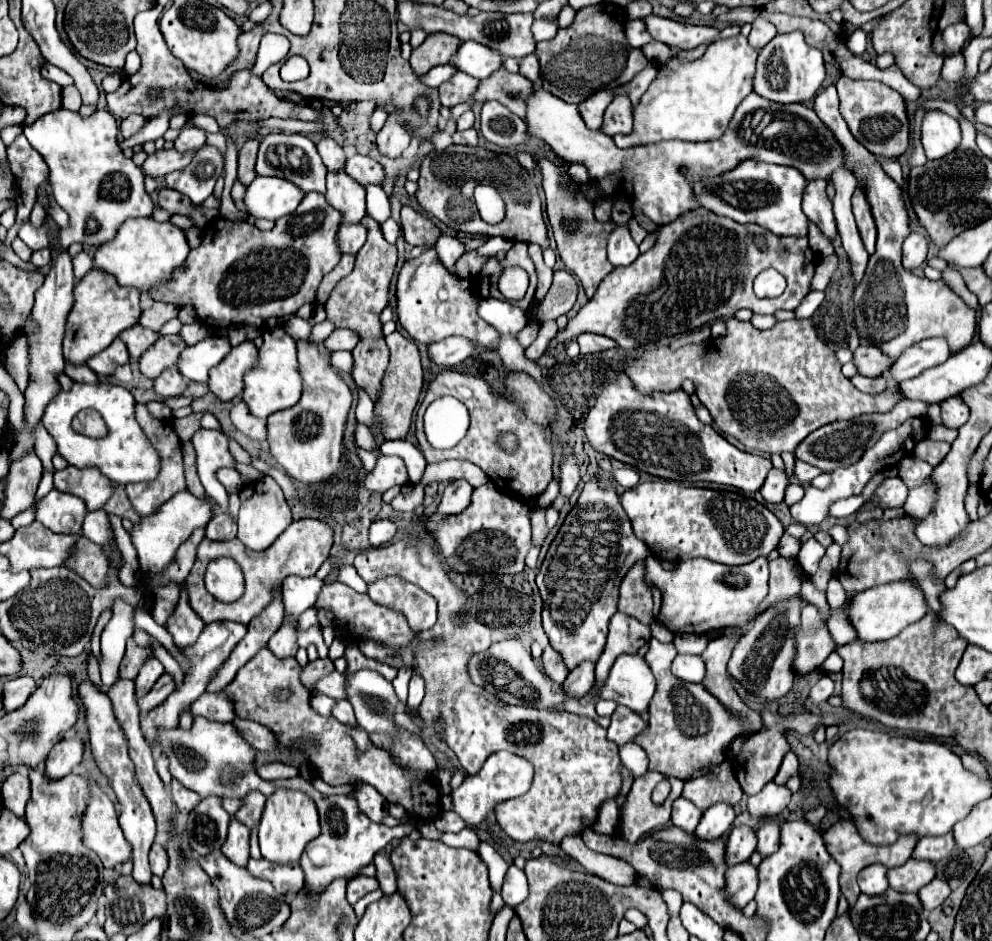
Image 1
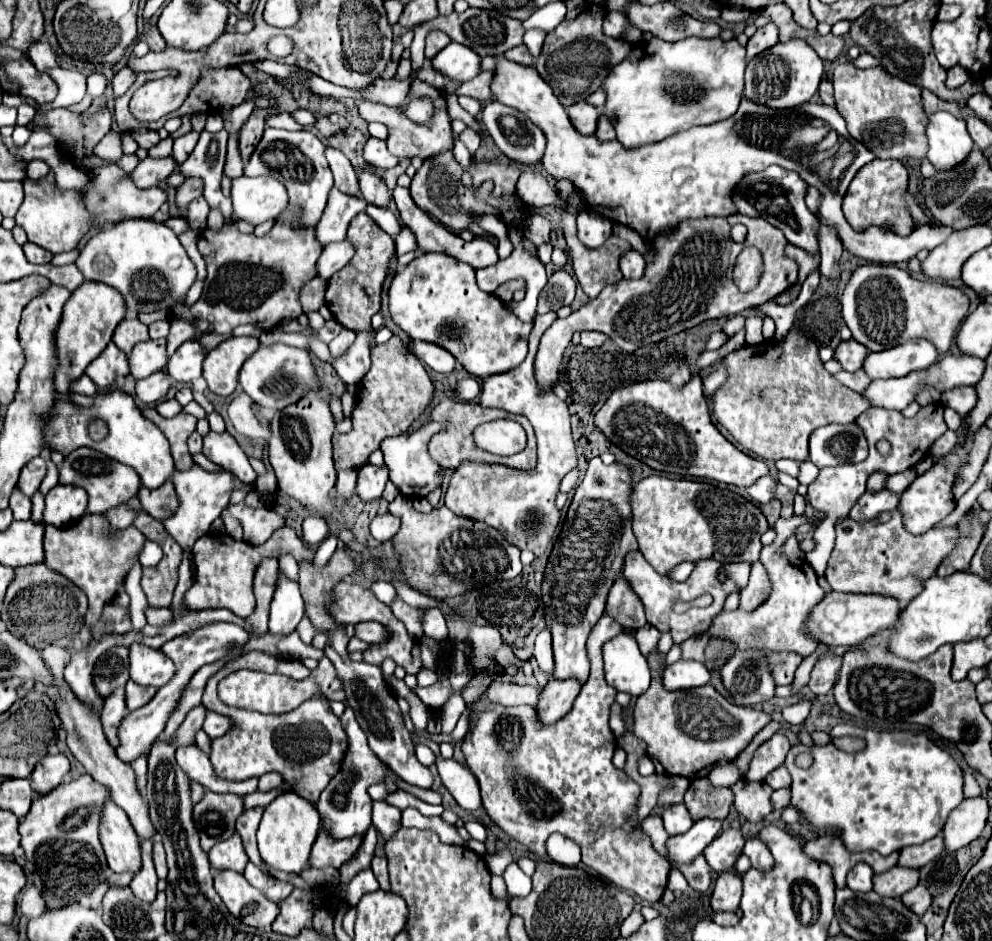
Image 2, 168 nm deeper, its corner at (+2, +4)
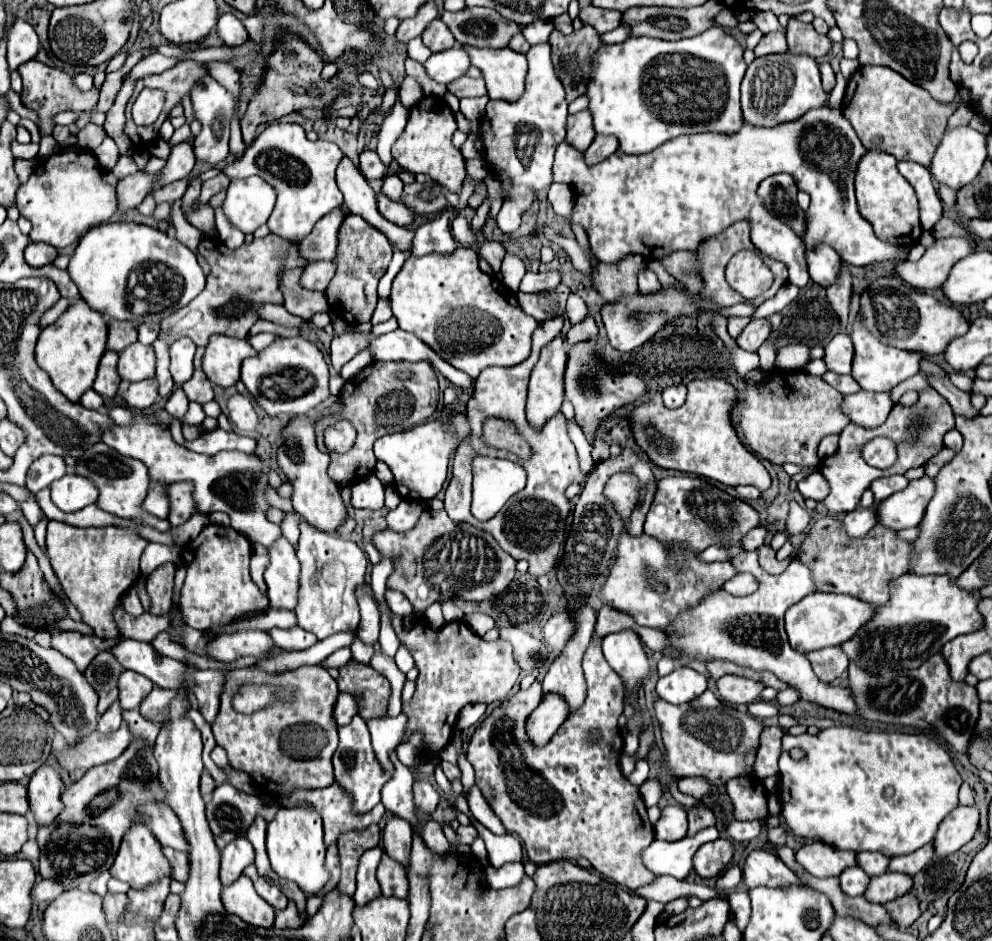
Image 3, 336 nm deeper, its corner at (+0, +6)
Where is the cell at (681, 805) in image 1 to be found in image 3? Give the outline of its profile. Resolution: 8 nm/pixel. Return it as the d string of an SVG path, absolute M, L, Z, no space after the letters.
M666 806L654 824L654 838L664 842L676 842L686 836L688 822L686 812L680 806Z

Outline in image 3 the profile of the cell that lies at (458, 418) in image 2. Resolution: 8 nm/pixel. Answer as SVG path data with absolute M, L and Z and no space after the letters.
M488 420L484 424L484 440L490 446L512 450L520 458L528 458L528 454L530 454L528 444L522 440L522 436L516 432L516 428L504 420Z

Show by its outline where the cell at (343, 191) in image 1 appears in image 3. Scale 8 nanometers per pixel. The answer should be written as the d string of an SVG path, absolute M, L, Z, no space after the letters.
M336 208L330 214L326 214L314 226L312 234L308 234L304 242L298 242L300 258L304 258L308 264L318 262L318 260L332 260L338 248L338 228L344 218L346 214L342 212L342 208Z

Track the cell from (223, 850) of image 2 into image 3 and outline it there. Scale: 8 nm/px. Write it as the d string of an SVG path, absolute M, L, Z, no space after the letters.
M236 838L222 850L220 880L222 886L230 886L246 866L254 864L254 850L248 838Z

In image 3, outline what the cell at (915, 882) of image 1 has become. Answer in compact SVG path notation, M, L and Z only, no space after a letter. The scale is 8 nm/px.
M884 872L880 876L870 878L868 890L864 892L864 898L876 904L886 904L890 900L896 900L904 896L912 888L912 878L898 872Z

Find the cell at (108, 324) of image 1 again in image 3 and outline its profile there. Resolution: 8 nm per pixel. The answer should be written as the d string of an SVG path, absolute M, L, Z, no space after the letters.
M78 300L70 306L56 324L46 326L36 344L36 362L38 366L48 372L54 388L62 392L70 402L78 402L84 390L90 390L96 380L96 368L106 352L106 336L108 336L108 322L104 316L86 306L84 300Z

